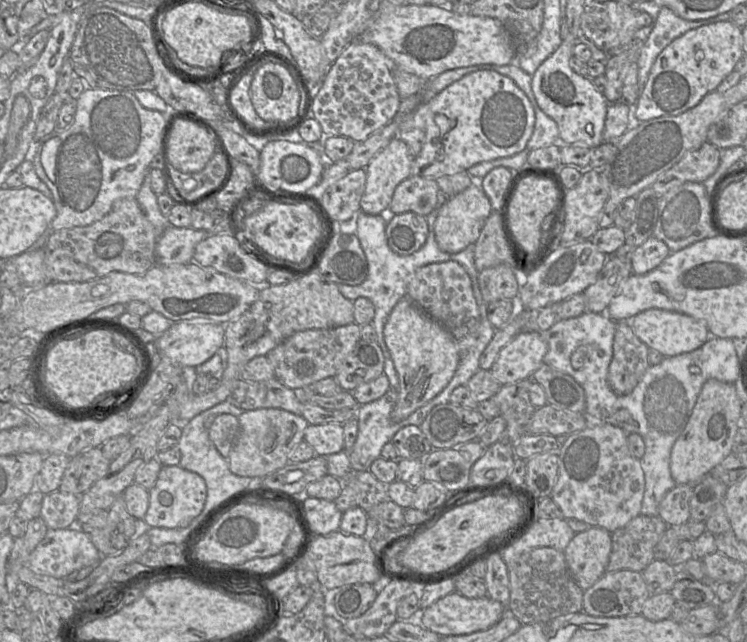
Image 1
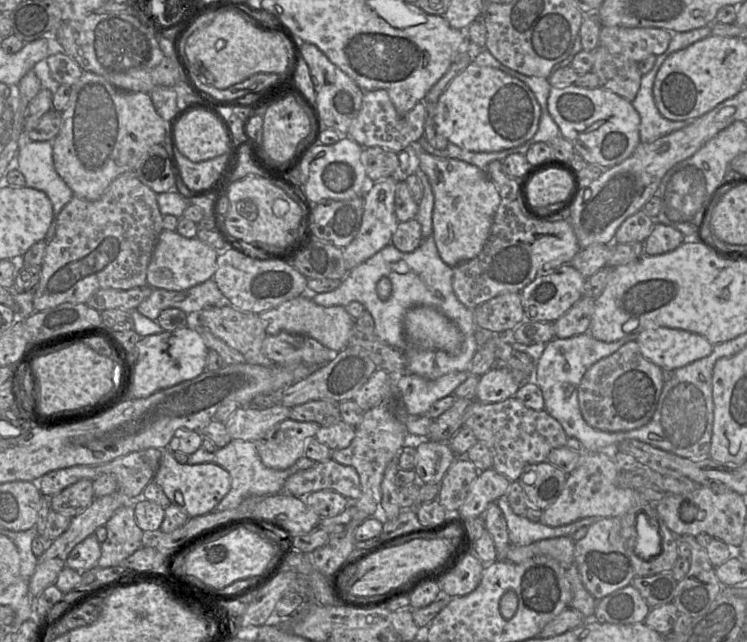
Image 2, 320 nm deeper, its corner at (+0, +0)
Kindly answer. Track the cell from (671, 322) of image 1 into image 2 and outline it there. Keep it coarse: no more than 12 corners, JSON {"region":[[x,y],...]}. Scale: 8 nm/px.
{"region":[[666,327],[636,342],[647,360],[669,370],[710,355],[700,334]]}

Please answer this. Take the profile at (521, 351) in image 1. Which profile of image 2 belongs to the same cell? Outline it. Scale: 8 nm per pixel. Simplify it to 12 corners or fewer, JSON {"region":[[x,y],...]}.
{"region":[[508,368],[480,377],[477,400],[496,403],[516,395],[520,385]]}

